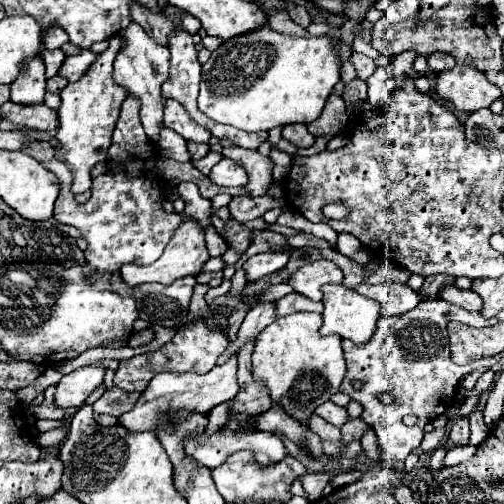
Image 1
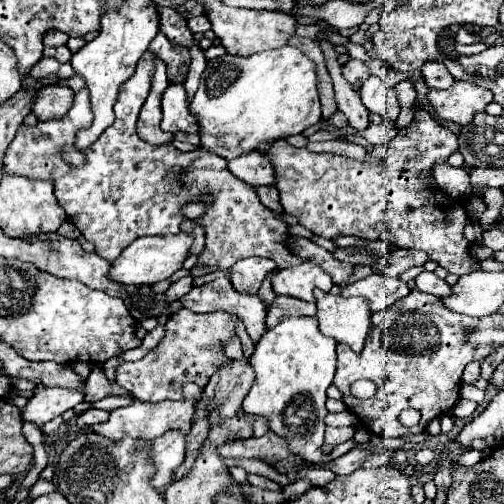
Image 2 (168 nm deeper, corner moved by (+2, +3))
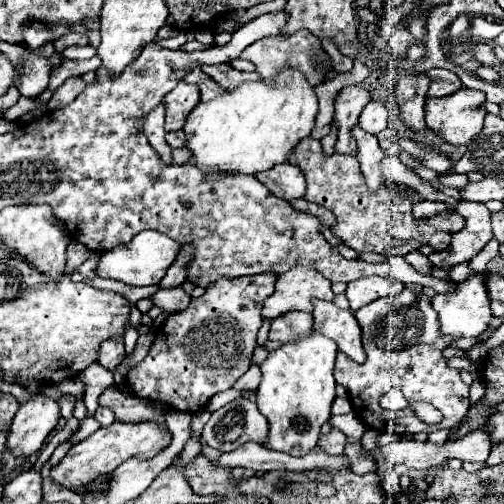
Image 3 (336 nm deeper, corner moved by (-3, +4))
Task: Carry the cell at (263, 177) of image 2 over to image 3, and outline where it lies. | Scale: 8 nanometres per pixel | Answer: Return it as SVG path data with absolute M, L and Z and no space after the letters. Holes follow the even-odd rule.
M279 163L271 171L261 171L255 175L275 197L281 199L299 199L305 195L305 177L299 167L291 163Z

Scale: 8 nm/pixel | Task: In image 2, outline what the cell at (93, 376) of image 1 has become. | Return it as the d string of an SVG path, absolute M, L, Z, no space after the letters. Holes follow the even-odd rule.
M40 388L24 406L22 420L42 428L46 422L74 408L82 400L84 396L80 392L70 392L64 388Z

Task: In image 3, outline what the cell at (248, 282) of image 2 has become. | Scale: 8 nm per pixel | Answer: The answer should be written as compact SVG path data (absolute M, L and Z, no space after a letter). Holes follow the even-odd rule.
M245 275L239 279L217 279L215 285L211 285L205 295L191 301L191 307L185 311L179 311L175 315L169 315L169 319L163 323L161 331L157 333L157 339L147 353L147 357L137 363L133 369L129 369L127 383L133 387L131 391L139 397L147 397L153 401L161 401L177 411L197 413L201 407L209 403L213 395L219 391L231 389L235 381L247 373L251 365L251 355L257 345L257 331L261 327L261 311L265 299L273 293L277 275Z

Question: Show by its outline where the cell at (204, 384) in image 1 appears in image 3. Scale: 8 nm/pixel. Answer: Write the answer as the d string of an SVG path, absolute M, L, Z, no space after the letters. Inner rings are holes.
M115 421L109 427L97 429L85 441L73 445L69 449L69 453L63 457L63 461L51 469L51 477L55 483L59 483L67 489L79 489L99 475L113 473L131 455L137 455L141 459L155 457L159 451L163 451L171 443L171 439L173 439L173 433L155 421L141 421L141 423L119 423L119 421Z

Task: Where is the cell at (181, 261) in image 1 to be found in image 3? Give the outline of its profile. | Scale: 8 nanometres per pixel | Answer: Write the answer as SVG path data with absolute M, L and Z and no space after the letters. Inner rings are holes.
M141 231L131 239L131 243L125 243L121 247L115 247L113 251L103 253L97 265L97 275L117 279L127 285L155 285L163 279L165 271L171 267L179 251L181 245L175 243L175 239L163 235L161 231Z

